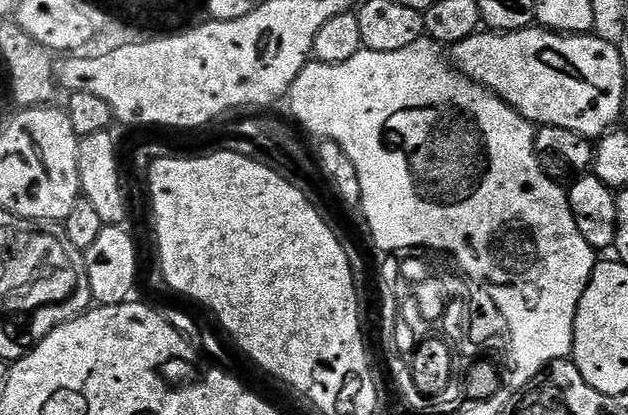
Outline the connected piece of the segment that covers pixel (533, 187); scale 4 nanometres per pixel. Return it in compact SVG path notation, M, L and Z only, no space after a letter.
M423 39L412 43L412 47L404 51L372 51L363 48L356 55L352 55L352 59L344 59L344 63L335 65L311 60L292 83L288 102L290 101L290 109L294 112L295 119L308 132L315 133L315 138L340 143L340 147L344 147L344 155L352 159L352 167L356 167L356 175L360 175L360 212L366 216L366 225L370 228L370 237L376 248L389 254L402 245L422 247L422 241L426 241L426 249L442 246L443 249L450 249L449 254L456 256L470 274L488 286L488 291L498 304L502 305L506 317L510 317L510 329L514 329L514 361L518 361L520 367L514 376L513 385L524 388L536 374L547 369L554 361L567 360L573 354L576 311L580 307L580 299L588 287L588 279L596 264L596 250L588 243L588 239L584 239L584 235L580 235L580 227L576 227L567 190L561 189L542 170L542 165L538 162L540 154L534 147L536 129L532 122L521 117L491 89L462 76L448 64L447 58L443 54L442 58L437 51L439 52L435 42Z

